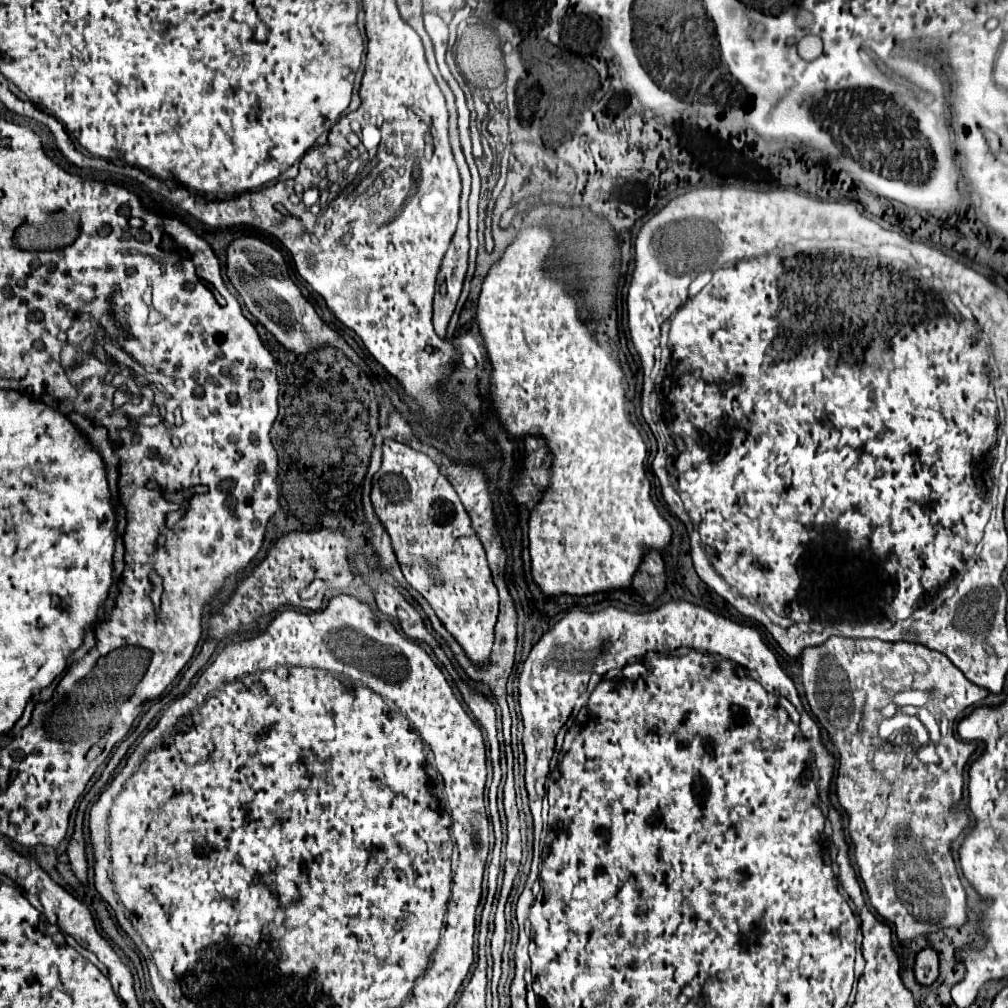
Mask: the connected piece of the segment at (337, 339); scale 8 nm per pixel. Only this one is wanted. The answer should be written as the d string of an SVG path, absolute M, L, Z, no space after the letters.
M242 235L228 243L226 247L226 275L238 295L242 297L248 311L290 351L308 353L322 347L336 347L346 353L350 361L362 367L363 360L354 349L336 333L316 313L312 303L305 297L288 275L284 257L260 237Z

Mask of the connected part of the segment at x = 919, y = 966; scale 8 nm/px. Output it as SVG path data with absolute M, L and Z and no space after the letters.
M926 947L916 955L916 965L914 965L914 975L918 983L930 985L938 977L938 955L934 949Z

